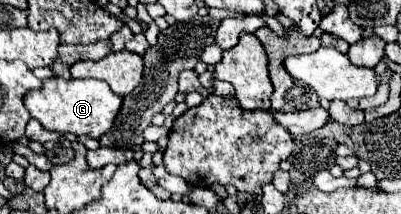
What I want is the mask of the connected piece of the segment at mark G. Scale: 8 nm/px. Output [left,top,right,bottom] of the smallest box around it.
[25,78,121,138]

